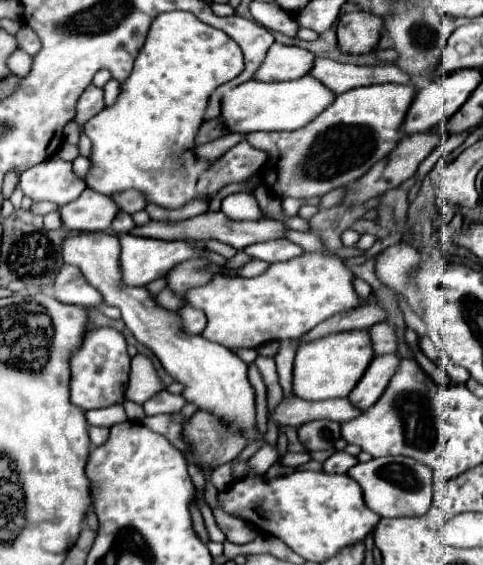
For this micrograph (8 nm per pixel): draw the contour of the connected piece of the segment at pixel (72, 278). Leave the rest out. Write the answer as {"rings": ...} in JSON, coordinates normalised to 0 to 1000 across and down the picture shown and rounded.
{"rings":[[[139,465],[118,483],[114,526],[126,536],[147,536],[147,540],[180,540],[180,543],[213,540],[209,519],[176,497],[168,476]]]}

